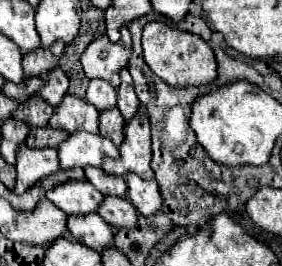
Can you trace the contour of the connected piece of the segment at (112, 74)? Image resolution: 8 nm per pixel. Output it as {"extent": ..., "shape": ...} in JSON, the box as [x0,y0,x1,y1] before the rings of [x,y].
{"extent":[80,27,132,87],"shape":[[[120,27],[120,35],[122,37],[118,43],[110,43],[106,35],[100,35],[88,45],[84,55],[80,57],[86,77],[106,79],[114,87],[120,85],[118,73],[122,67],[128,65],[128,59],[132,53],[132,41],[130,41],[128,27]]]}

